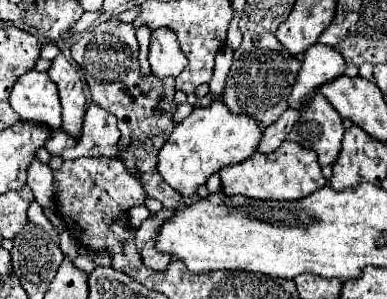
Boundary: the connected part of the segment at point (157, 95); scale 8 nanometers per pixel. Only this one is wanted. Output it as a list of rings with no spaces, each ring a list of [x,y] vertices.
[[[116,18],[100,22],[82,32],[70,50],[88,82],[92,102],[118,118],[118,128],[122,132],[118,142],[118,158],[124,162],[130,176],[142,184],[146,196],[160,200],[164,208],[178,210],[182,196],[178,196],[178,192],[174,192],[174,188],[170,188],[166,180],[158,176],[158,152],[176,124],[174,112],[178,104],[174,102],[174,78],[158,78],[152,74],[144,76],[140,72],[136,28]]]

